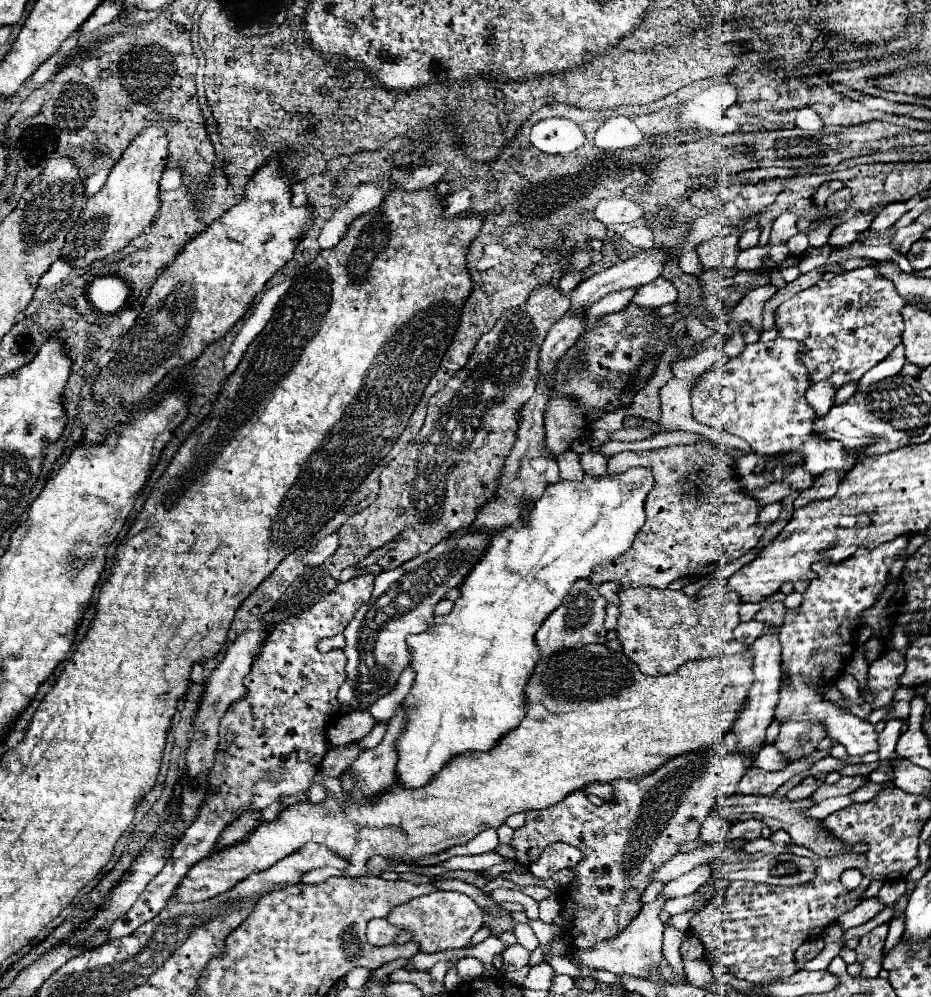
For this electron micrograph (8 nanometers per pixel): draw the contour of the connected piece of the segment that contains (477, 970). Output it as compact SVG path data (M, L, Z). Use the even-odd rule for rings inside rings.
M464 957L456 963L456 969L458 969L458 975L464 979L464 981L472 981L476 977L482 975L484 971L484 963L474 959L474 957Z

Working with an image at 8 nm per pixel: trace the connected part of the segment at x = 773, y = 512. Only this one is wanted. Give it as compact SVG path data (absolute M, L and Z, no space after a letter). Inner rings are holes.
M780 501L770 503L768 507L764 507L764 509L760 511L760 523L776 521L776 519L778 519L778 515L780 515L780 511L782 511L782 503L780 503Z

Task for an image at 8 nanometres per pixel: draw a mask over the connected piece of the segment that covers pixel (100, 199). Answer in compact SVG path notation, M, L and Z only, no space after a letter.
M160 127L142 129L134 137L134 141L126 147L118 163L112 167L106 185L86 201L80 217L66 235L62 257L74 267L90 267L94 261L124 249L128 239L142 235L144 229L150 227L160 209L158 187L166 161L168 161L166 131Z

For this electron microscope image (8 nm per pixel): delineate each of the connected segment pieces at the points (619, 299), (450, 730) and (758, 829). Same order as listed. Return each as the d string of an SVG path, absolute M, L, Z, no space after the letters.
M628 287L628 289L622 289L622 291L614 291L614 293L608 293L604 295L600 301L596 301L592 305L592 309L588 309L588 317L586 317L586 327L584 331L588 331L592 327L592 323L596 323L596 319L600 319L602 315L608 315L608 313L616 313L620 309L624 309L632 297L636 293L636 287Z
M634 467L628 469L622 475L616 477L600 477L600 479L592 479L592 477L584 477L584 481L572 483L572 481L560 481L552 487L546 487L544 495L536 501L534 509L530 511L530 521L528 525L520 525L520 527L506 527L502 531L492 533L492 543L484 555L484 559L480 563L474 565L474 569L468 573L468 577L464 579L462 587L460 587L460 599L456 601L454 609L450 611L450 615L444 617L436 617L434 625L418 635L410 635L408 637L408 649L412 651L410 657L410 665L414 669L414 683L410 693L406 695L404 709L406 709L406 725L396 741L396 753L398 753L398 763L396 763L396 783L400 787L406 789L418 789L424 787L426 783L430 783L430 779L442 771L456 755L468 753L468 751L490 751L496 747L496 743L510 733L512 729L516 729L522 719L526 717L526 685L528 679L532 677L534 667L538 665L538 651L536 651L536 641L534 635L540 629L540 625L544 623L544 619L560 605L560 601L564 599L564 595L570 591L570 587L578 581L578 579L588 579L592 575L592 567L600 565L600 563L608 563L614 557L622 555L624 551L628 551L628 547L632 545L632 539L636 537L636 533L640 531L640 527L644 525L644 499L650 493L650 489L654 487L654 479L652 479L652 471L644 469L644 467Z
M740 821L732 827L732 839L738 839L738 837L746 837L746 839L758 839L762 835L762 827L764 823L760 821Z

